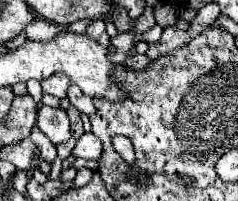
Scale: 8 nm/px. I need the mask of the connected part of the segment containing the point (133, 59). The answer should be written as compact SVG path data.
M134 54L134 56L130 56L126 60L126 66L132 68L132 70L146 70L148 66L152 66L152 60L148 56L144 56L144 54Z

